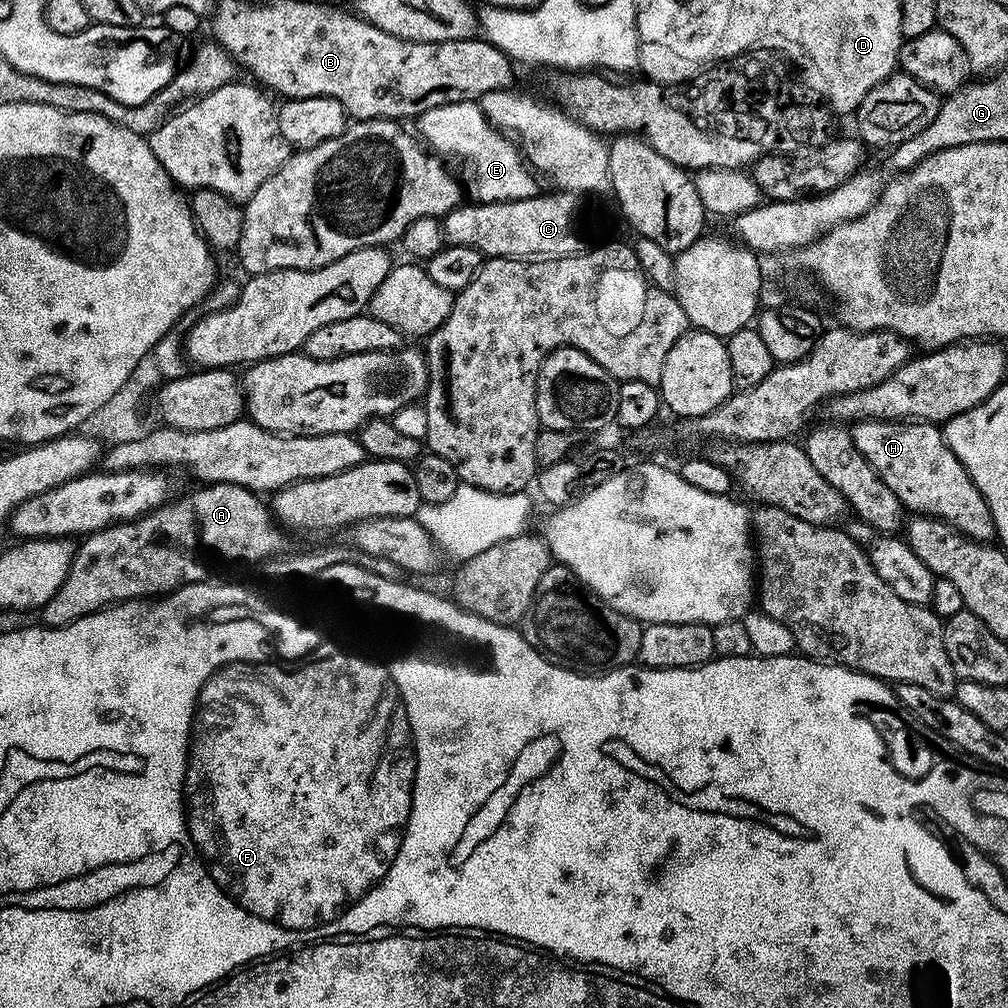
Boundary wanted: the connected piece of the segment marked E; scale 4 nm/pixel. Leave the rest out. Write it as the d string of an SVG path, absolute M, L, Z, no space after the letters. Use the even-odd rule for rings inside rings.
M463 100L438 106L434 110L426 110L422 115L415 117L414 124L419 139L435 155L449 161L461 160L472 171L472 181L466 184L466 188L467 191L468 188L472 191L473 201L493 204L503 200L525 200L541 195L542 188L536 185L537 173L526 163L521 149L488 119L488 115L477 101Z

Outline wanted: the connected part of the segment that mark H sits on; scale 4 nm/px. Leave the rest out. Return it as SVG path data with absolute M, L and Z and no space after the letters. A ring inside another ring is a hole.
M857 420L851 425L850 431L854 438L854 446L862 453L862 458L874 466L878 478L894 490L894 494L909 513L917 516L933 516L936 520L945 520L951 528L957 528L963 536L981 542L996 540L994 518L990 514L990 506L986 498L974 486L970 474L962 466L962 462L950 450L944 441L943 431L935 424L914 420Z

